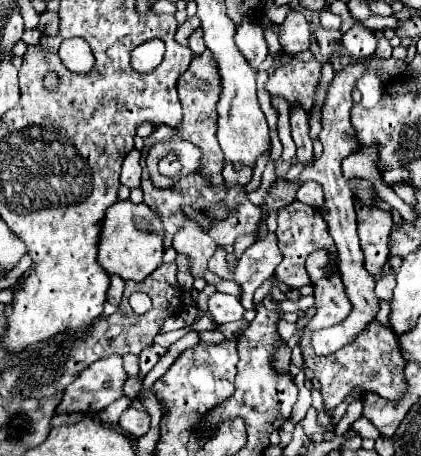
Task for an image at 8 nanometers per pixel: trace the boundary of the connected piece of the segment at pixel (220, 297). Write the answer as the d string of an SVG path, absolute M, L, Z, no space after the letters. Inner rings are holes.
M216 292L214 296L210 296L208 306L210 306L208 312L214 316L218 326L222 326L226 322L242 320L242 316L244 316L244 308L242 308L242 304L240 304L240 300L236 296Z

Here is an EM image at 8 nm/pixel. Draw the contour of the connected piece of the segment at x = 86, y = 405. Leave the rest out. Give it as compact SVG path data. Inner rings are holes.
M108 356L90 364L66 390L60 406L56 408L58 414L90 414L100 412L114 400L122 398L122 386L128 380L128 374L122 364L122 356Z

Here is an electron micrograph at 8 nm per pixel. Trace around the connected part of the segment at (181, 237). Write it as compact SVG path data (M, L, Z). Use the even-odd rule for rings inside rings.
M186 220L174 236L174 248L176 248L176 252L180 252L192 260L192 270L190 270L192 276L204 276L206 264L218 246L200 228L198 222Z

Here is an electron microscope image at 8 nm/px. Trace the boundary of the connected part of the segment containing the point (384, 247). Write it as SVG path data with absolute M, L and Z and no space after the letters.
M356 202L356 214L358 214L358 234L360 234L360 246L364 250L364 266L366 270L376 276L382 272L382 266L388 260L388 242L390 242L390 230L394 226L392 214L376 208L364 208L364 204Z

